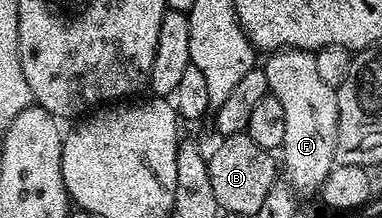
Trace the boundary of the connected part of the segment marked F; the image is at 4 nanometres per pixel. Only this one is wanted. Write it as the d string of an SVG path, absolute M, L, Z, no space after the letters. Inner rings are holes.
M280 48L265 57L264 71L270 87L269 95L280 98L280 106L284 106L284 142L280 149L280 164L285 167L285 179L297 195L314 195L334 169L334 147L336 146L336 130L338 129L338 93L328 82L320 79L316 70L314 53L299 48Z

